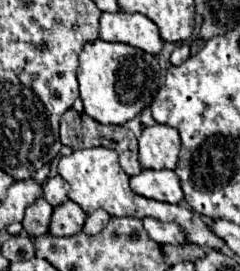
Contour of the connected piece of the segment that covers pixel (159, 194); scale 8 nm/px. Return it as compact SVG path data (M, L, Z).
M142 170L138 176L130 178L130 186L136 194L154 198L158 202L178 204L184 198L174 170Z

